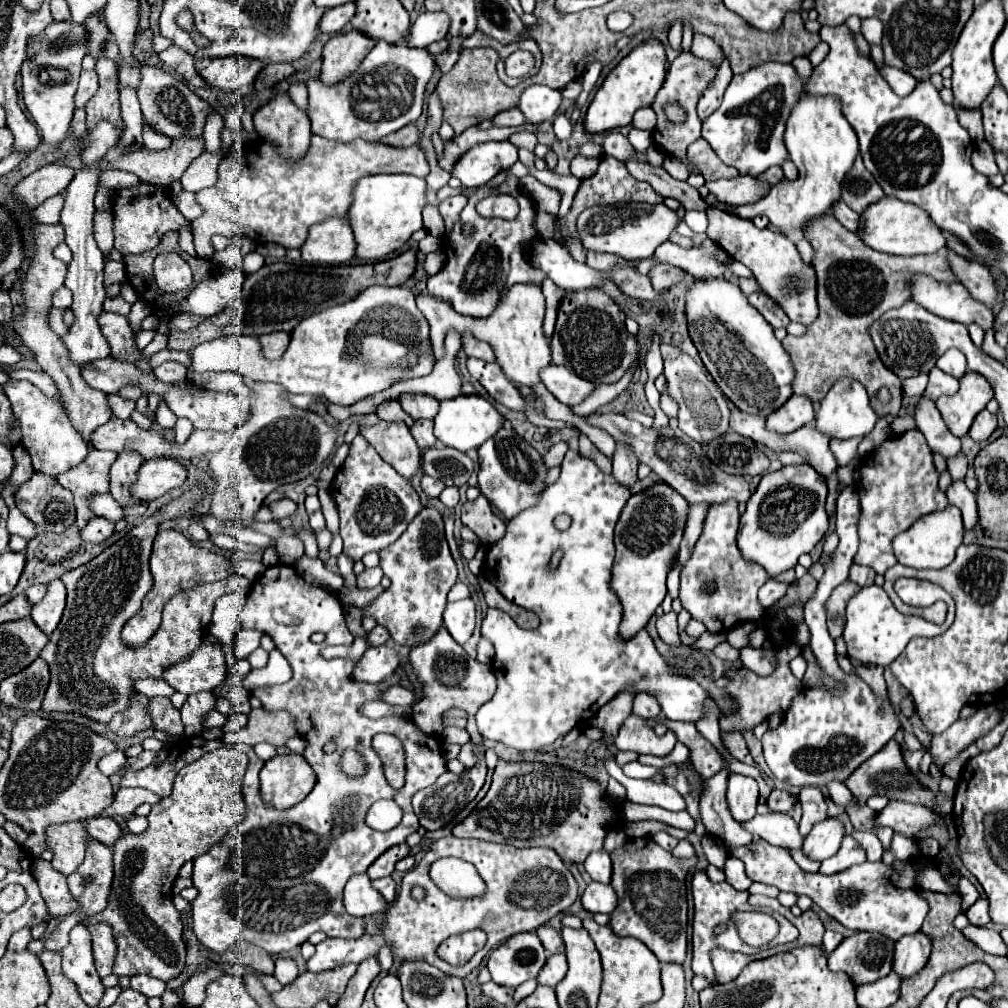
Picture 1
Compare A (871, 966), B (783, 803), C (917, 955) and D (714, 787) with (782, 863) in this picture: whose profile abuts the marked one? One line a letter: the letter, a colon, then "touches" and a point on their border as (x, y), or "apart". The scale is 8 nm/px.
A: touches (876, 933)
B: apart
C: touches (906, 935)
D: touches (743, 846)

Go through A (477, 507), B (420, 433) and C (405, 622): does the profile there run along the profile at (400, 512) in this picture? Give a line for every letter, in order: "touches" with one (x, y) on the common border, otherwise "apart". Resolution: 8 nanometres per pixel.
A: apart
B: apart
C: touches (403, 532)

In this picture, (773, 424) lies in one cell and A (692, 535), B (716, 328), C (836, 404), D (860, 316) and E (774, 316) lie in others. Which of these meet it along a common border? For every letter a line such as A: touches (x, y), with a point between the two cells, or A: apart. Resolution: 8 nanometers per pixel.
A: apart
B: touches (779, 406)
C: touches (815, 413)
D: touches (806, 396)
E: apart

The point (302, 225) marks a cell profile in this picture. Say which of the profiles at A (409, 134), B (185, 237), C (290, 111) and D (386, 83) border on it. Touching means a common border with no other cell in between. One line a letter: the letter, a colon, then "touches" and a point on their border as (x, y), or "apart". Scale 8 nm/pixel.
A: touches (397, 146)
B: touches (193, 240)
C: touches (286, 157)
D: touches (344, 141)

